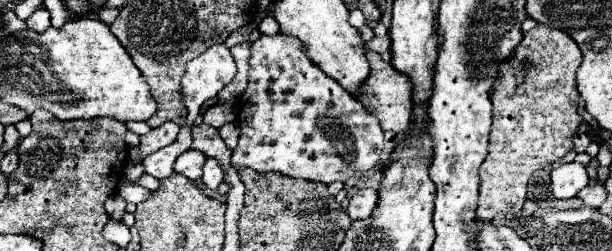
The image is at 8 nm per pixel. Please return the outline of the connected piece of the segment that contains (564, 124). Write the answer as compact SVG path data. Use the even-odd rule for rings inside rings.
M537 24L531 32L525 34L521 44L515 48L513 56L509 58L509 70L501 76L495 92L491 94L493 102L493 130L489 136L489 154L481 164L481 190L479 190L479 208L477 218L481 222L491 222L495 214L517 214L521 212L527 200L527 180L535 170L545 168L547 164L557 162L569 150L573 150L573 134L581 124L581 116L577 112L579 90L575 84L575 72L581 64L581 50L575 40L545 24ZM515 72L525 72L525 80L517 82Z

